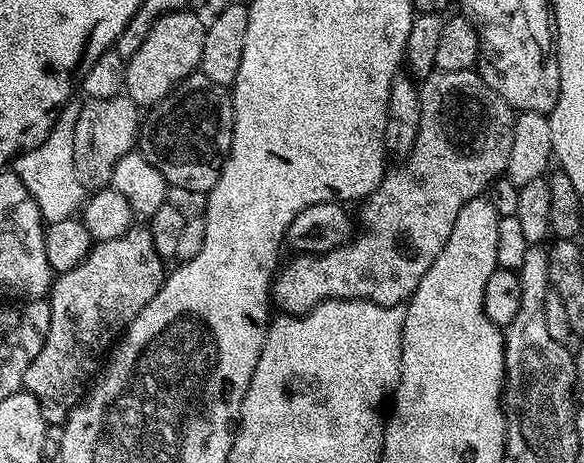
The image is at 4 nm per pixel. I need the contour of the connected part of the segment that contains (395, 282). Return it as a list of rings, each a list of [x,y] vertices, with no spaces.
[[[476,70],[432,71],[420,80],[421,120],[419,137],[409,155],[398,167],[390,166],[377,189],[360,204],[359,230],[342,247],[322,255],[298,254],[289,264],[274,274],[271,299],[278,312],[286,315],[305,315],[328,299],[366,299],[375,305],[399,305],[412,299],[423,273],[435,265],[435,257],[443,253],[455,217],[467,201],[482,198],[497,178],[505,175],[505,166],[511,157],[513,140],[512,107],[483,81]]]

